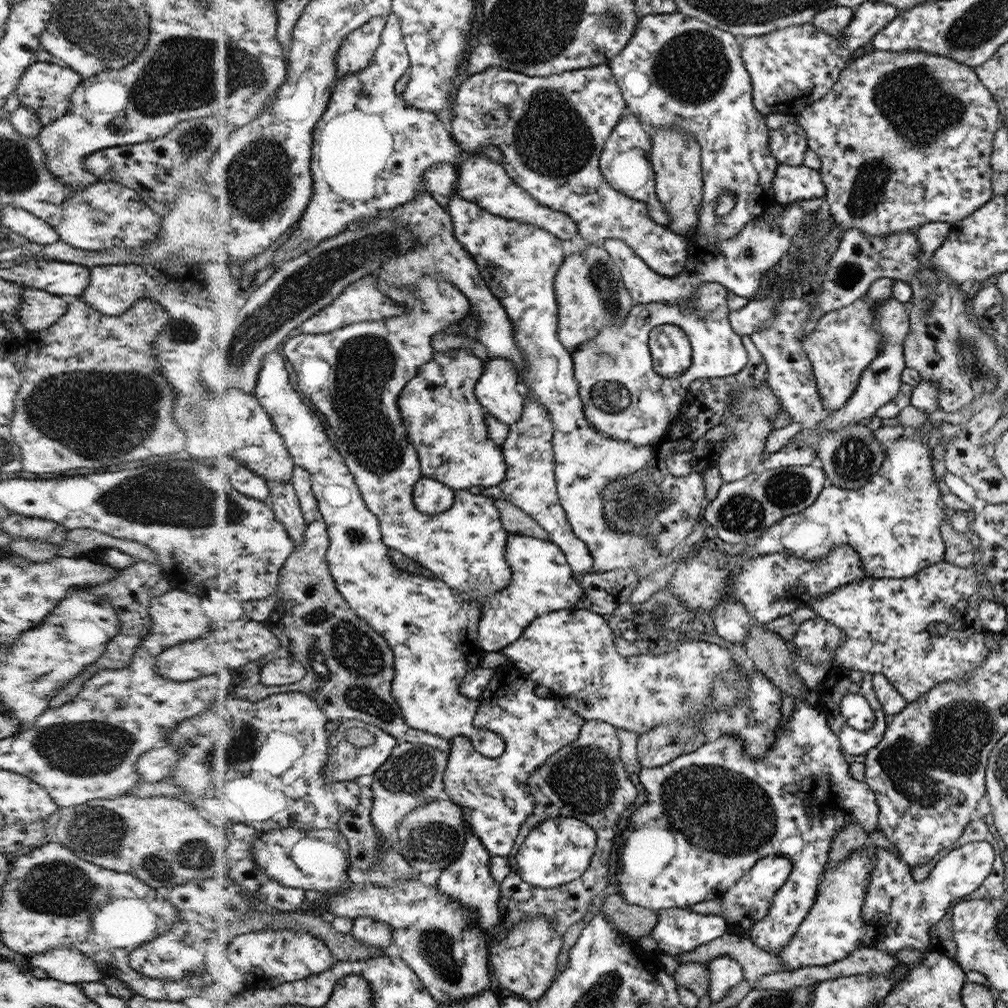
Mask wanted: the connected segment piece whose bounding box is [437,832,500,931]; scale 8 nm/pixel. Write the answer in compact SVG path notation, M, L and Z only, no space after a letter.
M468 834L468 841L464 846L464 855L456 858L437 880L439 889L451 898L459 899L464 905L464 909L472 911L472 921L476 921L475 926L482 930L489 930L500 922L498 913L498 899L500 898L500 883L490 876L489 858L492 857L484 844L476 834Z

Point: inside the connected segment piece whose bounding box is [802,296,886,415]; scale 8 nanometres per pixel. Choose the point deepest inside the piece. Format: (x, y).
(844, 343)

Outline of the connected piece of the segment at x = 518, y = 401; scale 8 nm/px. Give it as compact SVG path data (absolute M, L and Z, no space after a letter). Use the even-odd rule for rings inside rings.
M489 358L484 375L478 380L476 394L489 414L511 425L523 414L524 398L516 390L520 381L518 368L504 358Z

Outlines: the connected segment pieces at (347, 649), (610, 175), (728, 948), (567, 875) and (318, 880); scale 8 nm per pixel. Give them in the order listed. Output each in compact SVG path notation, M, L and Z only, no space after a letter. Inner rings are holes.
M325 519L312 522L307 529L307 542L303 548L298 548L283 570L283 581L277 592L283 598L283 606L280 605L275 610L276 614L265 622L282 639L283 647L260 660L233 669L235 686L231 694L260 702L280 693L308 693L319 702L332 721L356 721L362 725L381 726L396 735L400 744L413 742L435 746L450 753L452 740L407 723L393 690L397 665L395 650L383 634L356 614L351 603L340 592L327 559L330 549L328 523ZM279 658L293 658L304 663L308 669L306 678L284 686L264 684L261 677L263 666Z
M623 115L622 120L615 126L614 132L607 138L603 154L599 160L599 169L618 191L627 196L647 203L651 218L656 223L667 226L671 216L667 208L659 201L655 190L655 171L651 163L651 137L650 131L634 115Z
M724 933L715 941L707 942L687 953L673 955L681 964L686 962L708 962L717 956L730 955L743 968L745 980L752 986L765 974L785 970L780 957L768 954L751 936L730 935Z
M556 817L541 822L531 830L518 850L518 872L528 883L540 887L555 887L580 878L595 855L599 836L586 822L574 817Z
M282 828L264 831L252 854L267 873L284 886L318 890L329 896L345 891L351 869L351 844L339 829L300 830Z

